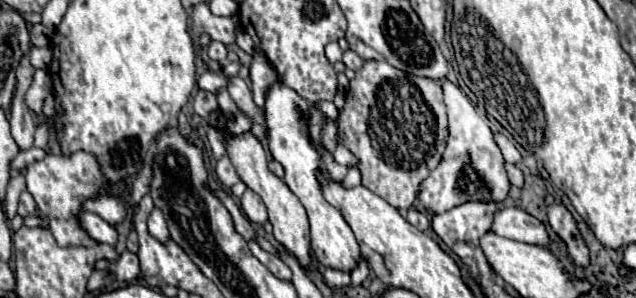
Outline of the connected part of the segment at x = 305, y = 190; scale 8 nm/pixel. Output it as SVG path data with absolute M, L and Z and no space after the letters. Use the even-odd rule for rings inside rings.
M277 81L265 101L265 121L267 121L267 137L269 137L269 149L275 161L279 161L285 169L285 183L287 187L295 193L295 197L301 201L309 215L309 225L311 225L311 251L319 263L325 267L337 269L337 271L347 271L351 273L357 263L361 261L359 253L359 243L343 219L343 215L325 201L321 193L321 185L317 179L317 171L321 167L319 163L319 153L311 145L307 137L307 117L309 117L309 105L303 97L299 97L293 89L289 89L285 83Z

